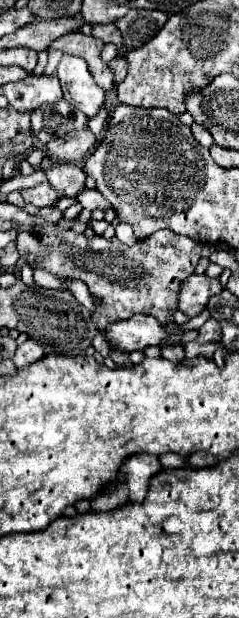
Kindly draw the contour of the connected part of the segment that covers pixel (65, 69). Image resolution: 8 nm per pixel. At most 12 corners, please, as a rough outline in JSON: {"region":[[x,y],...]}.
{"region":[[63,56],[63,98],[89,118],[105,106],[83,58]]}

